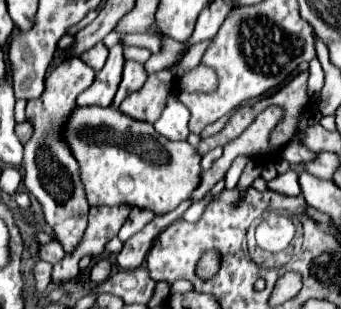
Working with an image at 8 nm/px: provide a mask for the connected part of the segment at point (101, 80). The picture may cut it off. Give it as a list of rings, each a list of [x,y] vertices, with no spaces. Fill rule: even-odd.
[[[118,43],[110,49],[110,61],[106,61],[106,67],[100,73],[96,73],[96,81],[92,83],[92,87],[88,87],[86,91],[80,93],[78,106],[100,105],[100,107],[108,107],[108,105],[112,105],[112,99],[116,95],[118,83],[122,79],[122,69],[124,69],[122,43]]]

